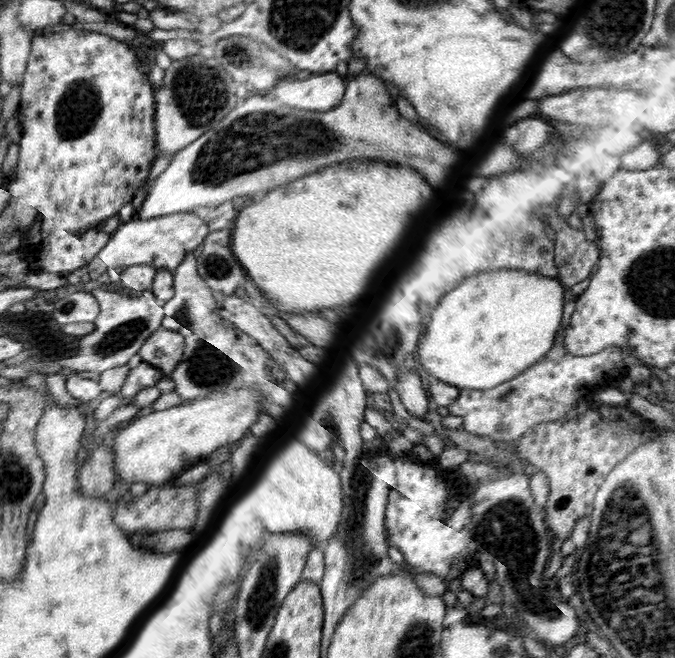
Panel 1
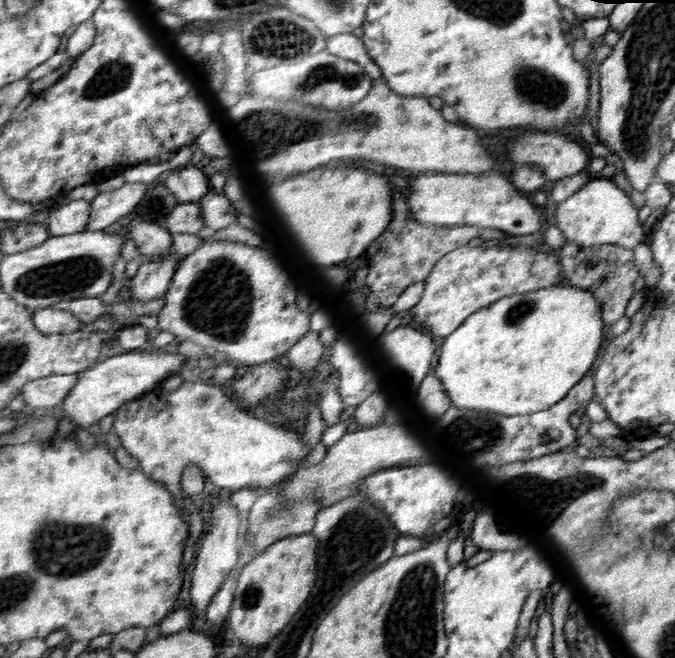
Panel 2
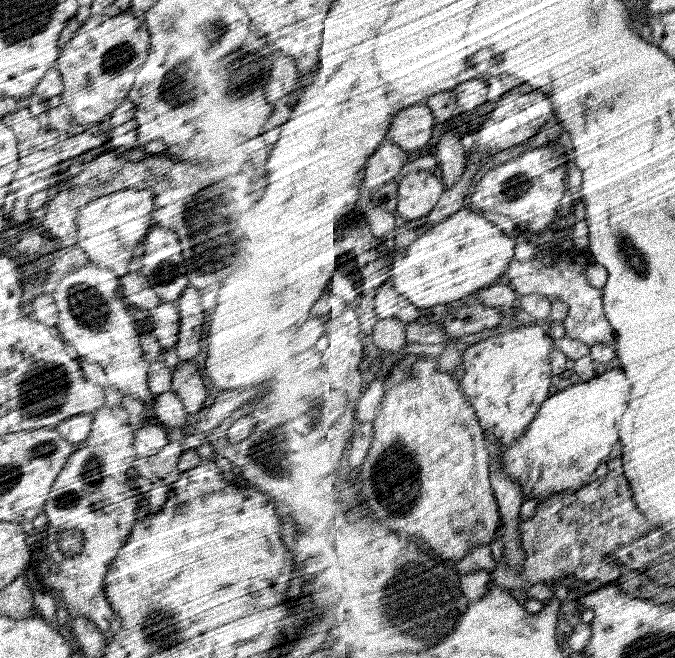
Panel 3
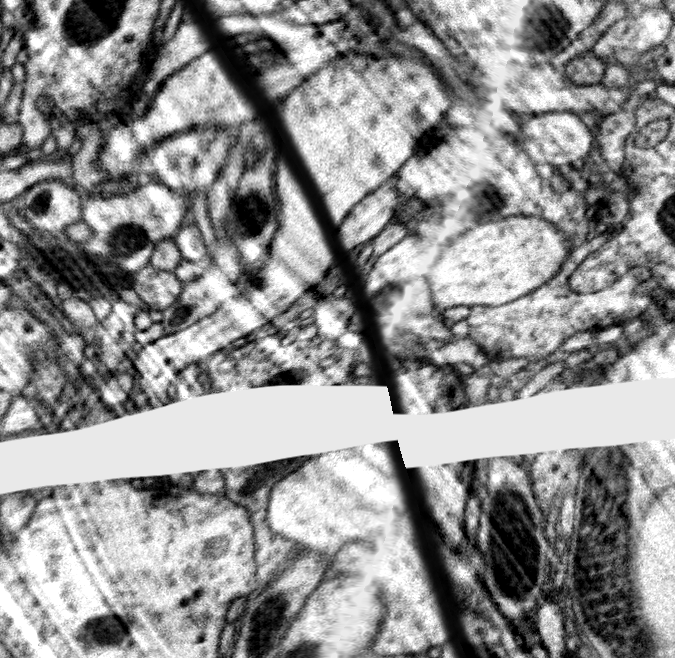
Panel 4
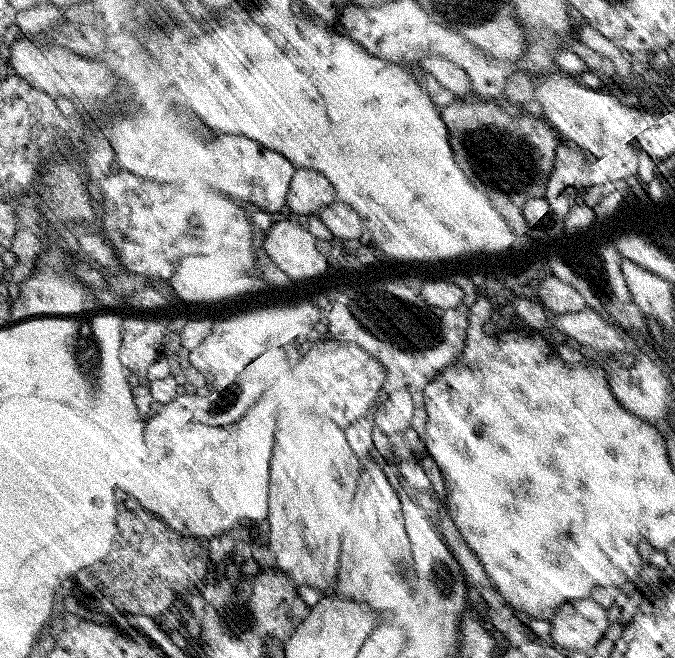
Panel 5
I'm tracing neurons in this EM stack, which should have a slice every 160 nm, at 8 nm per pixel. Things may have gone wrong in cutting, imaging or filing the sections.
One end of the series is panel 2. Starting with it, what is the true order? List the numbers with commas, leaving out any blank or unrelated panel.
2, 1, 4, 5, 3

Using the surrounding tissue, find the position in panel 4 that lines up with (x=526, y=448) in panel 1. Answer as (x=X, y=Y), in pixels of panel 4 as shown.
(x=513, y=370)

